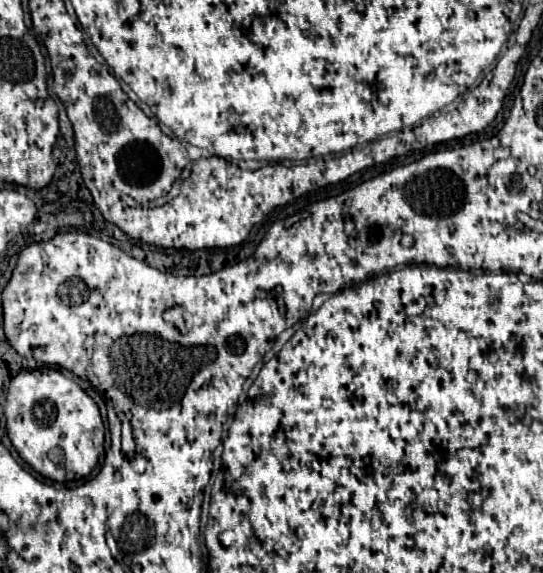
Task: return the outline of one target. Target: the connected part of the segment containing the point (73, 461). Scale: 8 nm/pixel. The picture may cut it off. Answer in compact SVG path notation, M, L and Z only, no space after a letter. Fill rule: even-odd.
M41 367L35 371L21 371L15 379L11 379L5 401L5 417L7 435L13 447L39 475L63 483L87 477L97 465L105 441L105 425L99 415L99 407L73 379L67 379L61 371ZM55 447L63 451L61 461L53 461L49 457Z

